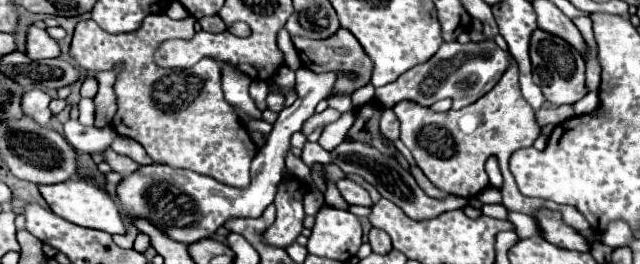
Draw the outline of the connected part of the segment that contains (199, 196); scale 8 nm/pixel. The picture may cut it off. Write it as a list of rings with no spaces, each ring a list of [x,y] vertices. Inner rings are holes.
[[[303,67],[297,71],[295,89],[299,97],[291,107],[279,113],[275,127],[269,133],[267,145],[261,151],[257,151],[255,159],[251,161],[251,185],[247,189],[229,187],[217,183],[207,175],[197,175],[187,169],[173,169],[169,165],[145,165],[139,171],[127,175],[115,189],[123,219],[145,217],[151,223],[155,223],[155,227],[165,231],[171,239],[189,245],[211,237],[219,227],[227,223],[227,219],[261,217],[265,207],[273,203],[277,185],[281,183],[281,175],[285,171],[285,153],[291,149],[289,137],[295,131],[303,129],[303,123],[315,113],[317,103],[329,95],[333,83],[333,73],[313,73]]]

